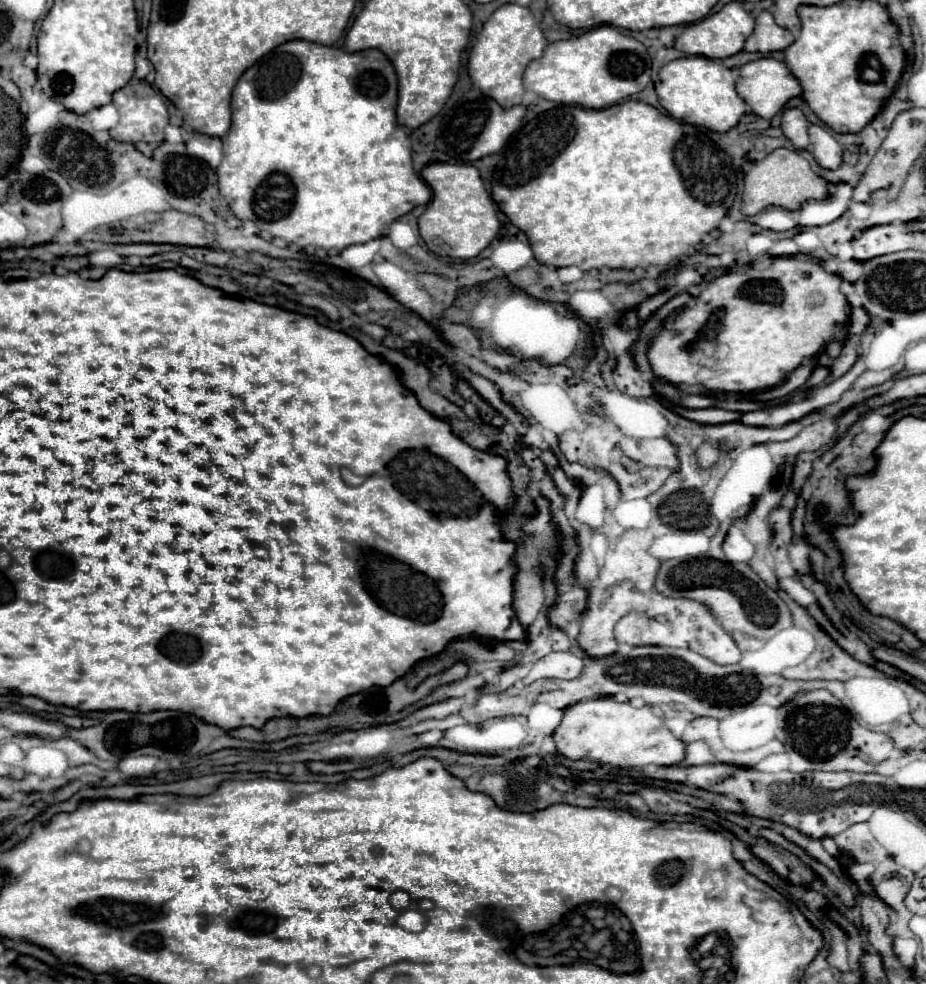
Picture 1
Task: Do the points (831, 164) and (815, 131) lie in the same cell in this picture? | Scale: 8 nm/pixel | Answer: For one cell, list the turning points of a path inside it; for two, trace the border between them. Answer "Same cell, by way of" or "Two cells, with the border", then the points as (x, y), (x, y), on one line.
Same cell, by way of (829, 148)

